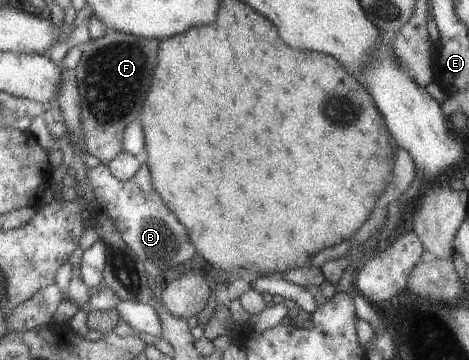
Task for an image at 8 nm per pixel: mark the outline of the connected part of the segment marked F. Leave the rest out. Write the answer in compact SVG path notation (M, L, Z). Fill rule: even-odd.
M110 30L88 42L90 45L73 68L80 98L82 149L106 164L122 151L123 129L138 117L140 103L152 81L158 41Z

